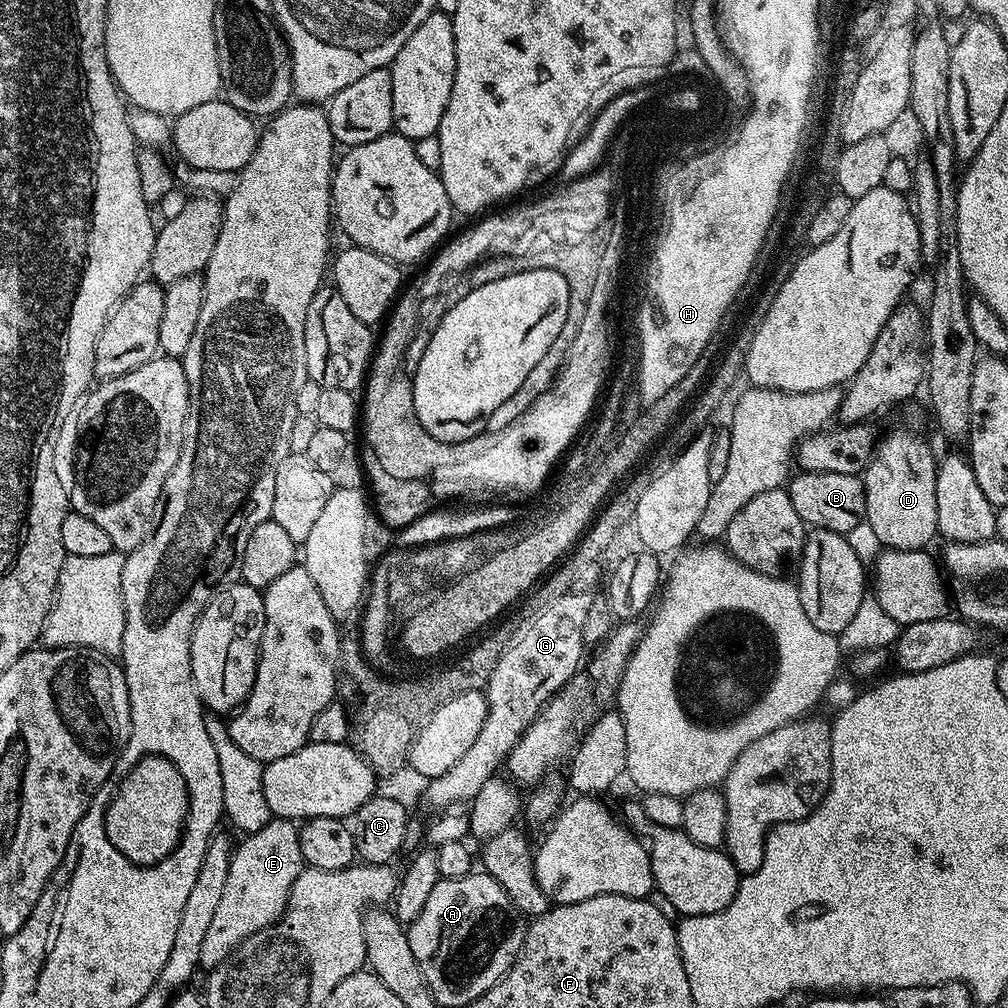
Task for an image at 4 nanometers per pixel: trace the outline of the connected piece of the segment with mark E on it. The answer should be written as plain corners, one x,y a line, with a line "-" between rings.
273,817
256,833
247,835
242,840
232,853
222,898
217,909
215,909
215,915
213,915
202,942
199,965
206,970
221,964
246,938
250,938
254,933
261,932
262,929
270,927
279,920
280,915
284,913
284,909
288,906
288,896
292,893
294,882
297,880
298,874
304,869
299,829
291,820

